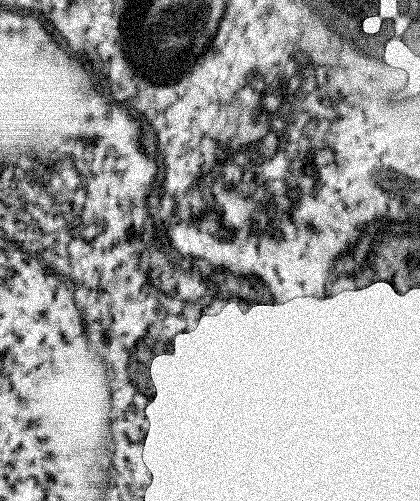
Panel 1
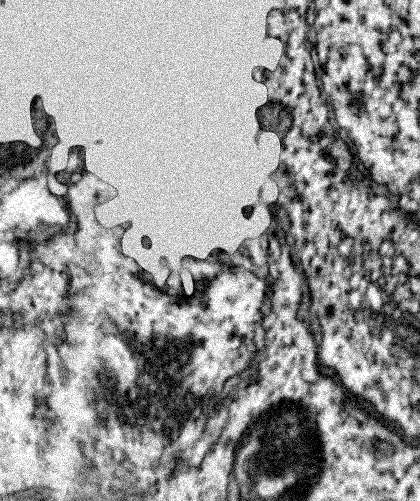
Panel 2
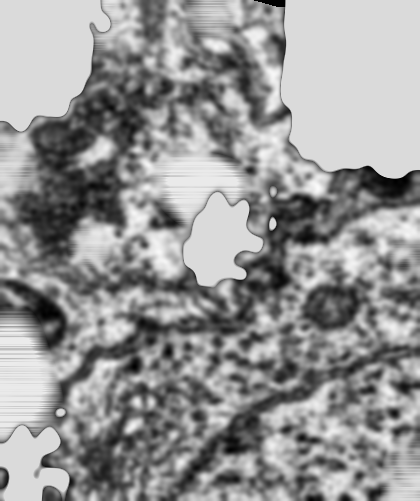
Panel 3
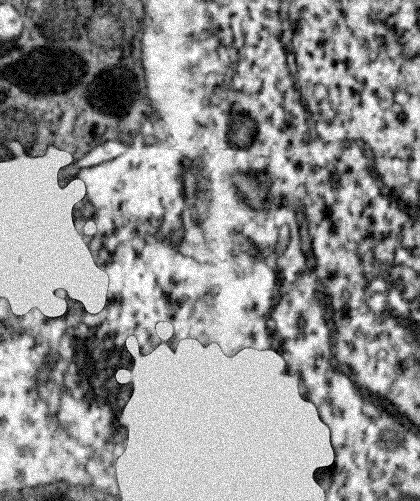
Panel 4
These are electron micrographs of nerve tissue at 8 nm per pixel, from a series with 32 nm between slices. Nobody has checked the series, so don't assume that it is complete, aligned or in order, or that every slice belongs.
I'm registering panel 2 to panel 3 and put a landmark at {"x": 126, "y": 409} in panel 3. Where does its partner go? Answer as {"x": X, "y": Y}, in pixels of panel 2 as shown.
{"x": 361, "y": 309}

